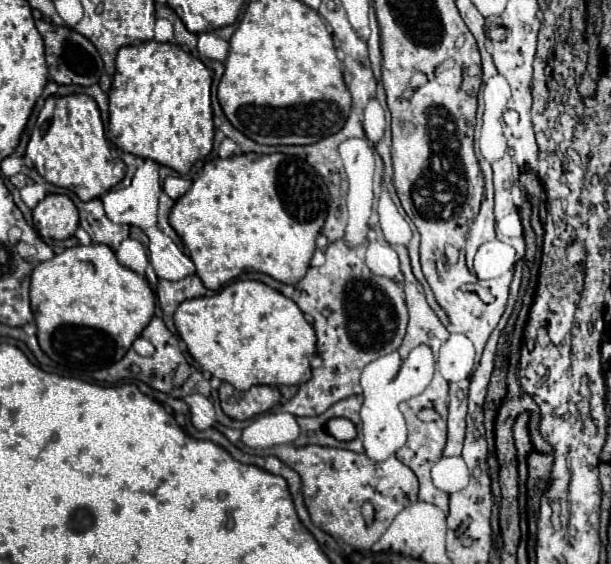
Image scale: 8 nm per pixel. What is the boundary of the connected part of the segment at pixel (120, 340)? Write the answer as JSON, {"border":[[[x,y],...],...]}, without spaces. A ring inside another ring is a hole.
{"border":[[[105,244],[73,246],[51,260],[41,262],[31,274],[31,310],[37,322],[37,340],[41,350],[57,364],[73,370],[87,370],[119,362],[133,340],[151,322],[155,312],[155,294],[149,282],[137,272],[121,266],[113,250]]]}

